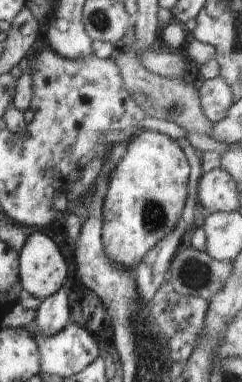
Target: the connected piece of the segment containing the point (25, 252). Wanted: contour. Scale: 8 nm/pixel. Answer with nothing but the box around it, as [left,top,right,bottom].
[19,231,67,299]

